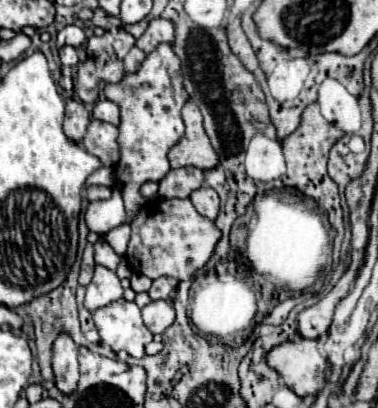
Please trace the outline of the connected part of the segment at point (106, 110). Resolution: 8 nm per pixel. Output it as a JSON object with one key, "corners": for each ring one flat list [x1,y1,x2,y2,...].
{"corners":[[103,99,97,101,93,109,94,117,110,117,110,124,118,126,120,122,120,110,114,102]]}

